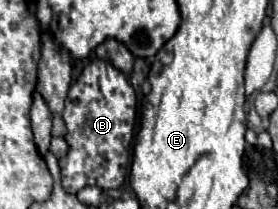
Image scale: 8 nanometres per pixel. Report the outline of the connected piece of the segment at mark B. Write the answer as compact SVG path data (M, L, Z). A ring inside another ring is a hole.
M95 57L83 67L77 81L69 87L63 111L69 153L59 159L59 167L63 189L67 193L77 193L87 185L97 185L101 189L121 187L131 157L133 129L137 119L135 103L137 97L133 87L109 61Z

